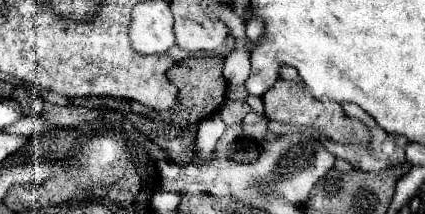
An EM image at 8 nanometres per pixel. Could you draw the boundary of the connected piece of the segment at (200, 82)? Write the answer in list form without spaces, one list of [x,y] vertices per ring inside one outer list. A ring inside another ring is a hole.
[[[213,56],[213,58],[189,58],[183,60],[179,64],[175,64],[169,72],[167,72],[169,80],[177,86],[179,90],[179,104],[167,112],[155,112],[149,108],[147,116],[151,118],[161,118],[165,122],[171,122],[175,126],[189,126],[189,124],[197,124],[203,118],[211,116],[213,112],[219,110],[219,106],[225,102],[225,90],[227,90],[227,82],[223,78],[223,58],[221,56]]]

